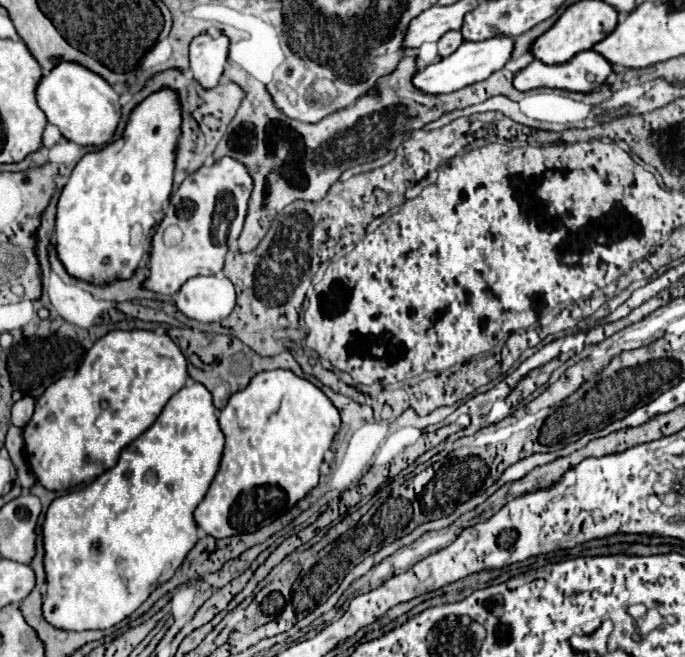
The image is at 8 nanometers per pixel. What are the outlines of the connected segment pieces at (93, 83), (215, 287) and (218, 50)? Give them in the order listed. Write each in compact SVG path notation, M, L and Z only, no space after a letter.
M60 61L52 71L44 73L36 87L38 107L46 113L48 123L56 125L60 133L78 145L104 145L114 135L120 121L118 93L98 73L76 65L74 61Z
M196 275L188 279L174 297L176 307L196 321L220 321L228 317L236 305L232 283L222 275Z
M220 31L218 37L212 37L208 33L202 33L192 39L190 43L190 69L192 77L204 87L216 87L220 83L226 57L228 57L230 41Z

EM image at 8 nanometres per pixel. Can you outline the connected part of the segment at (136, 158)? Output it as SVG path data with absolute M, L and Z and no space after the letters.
M162 87L142 99L128 117L124 135L98 151L86 153L74 167L56 213L56 251L66 271L90 283L110 283L114 279L128 279L136 271L144 241L156 223L156 213L170 199L174 169L176 169L176 141L180 141L180 93L172 87Z

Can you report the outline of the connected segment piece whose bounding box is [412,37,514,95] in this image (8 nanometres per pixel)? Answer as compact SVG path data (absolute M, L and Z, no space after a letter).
M494 37L494 39L486 39L486 41L478 41L478 43L472 43L472 41L462 43L452 55L440 59L438 63L424 67L422 71L416 71L412 77L412 83L416 89L420 89L422 93L428 93L428 95L442 95L442 93L458 91L466 85L484 81L494 71L502 69L504 63L510 59L512 47L514 47L514 41L510 37Z

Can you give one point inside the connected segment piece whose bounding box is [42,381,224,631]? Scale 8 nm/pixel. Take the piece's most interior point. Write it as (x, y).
(106, 547)

